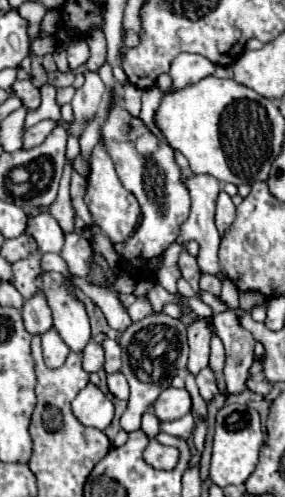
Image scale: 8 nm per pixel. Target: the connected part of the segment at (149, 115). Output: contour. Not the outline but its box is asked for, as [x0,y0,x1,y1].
[140,87,162,141]

